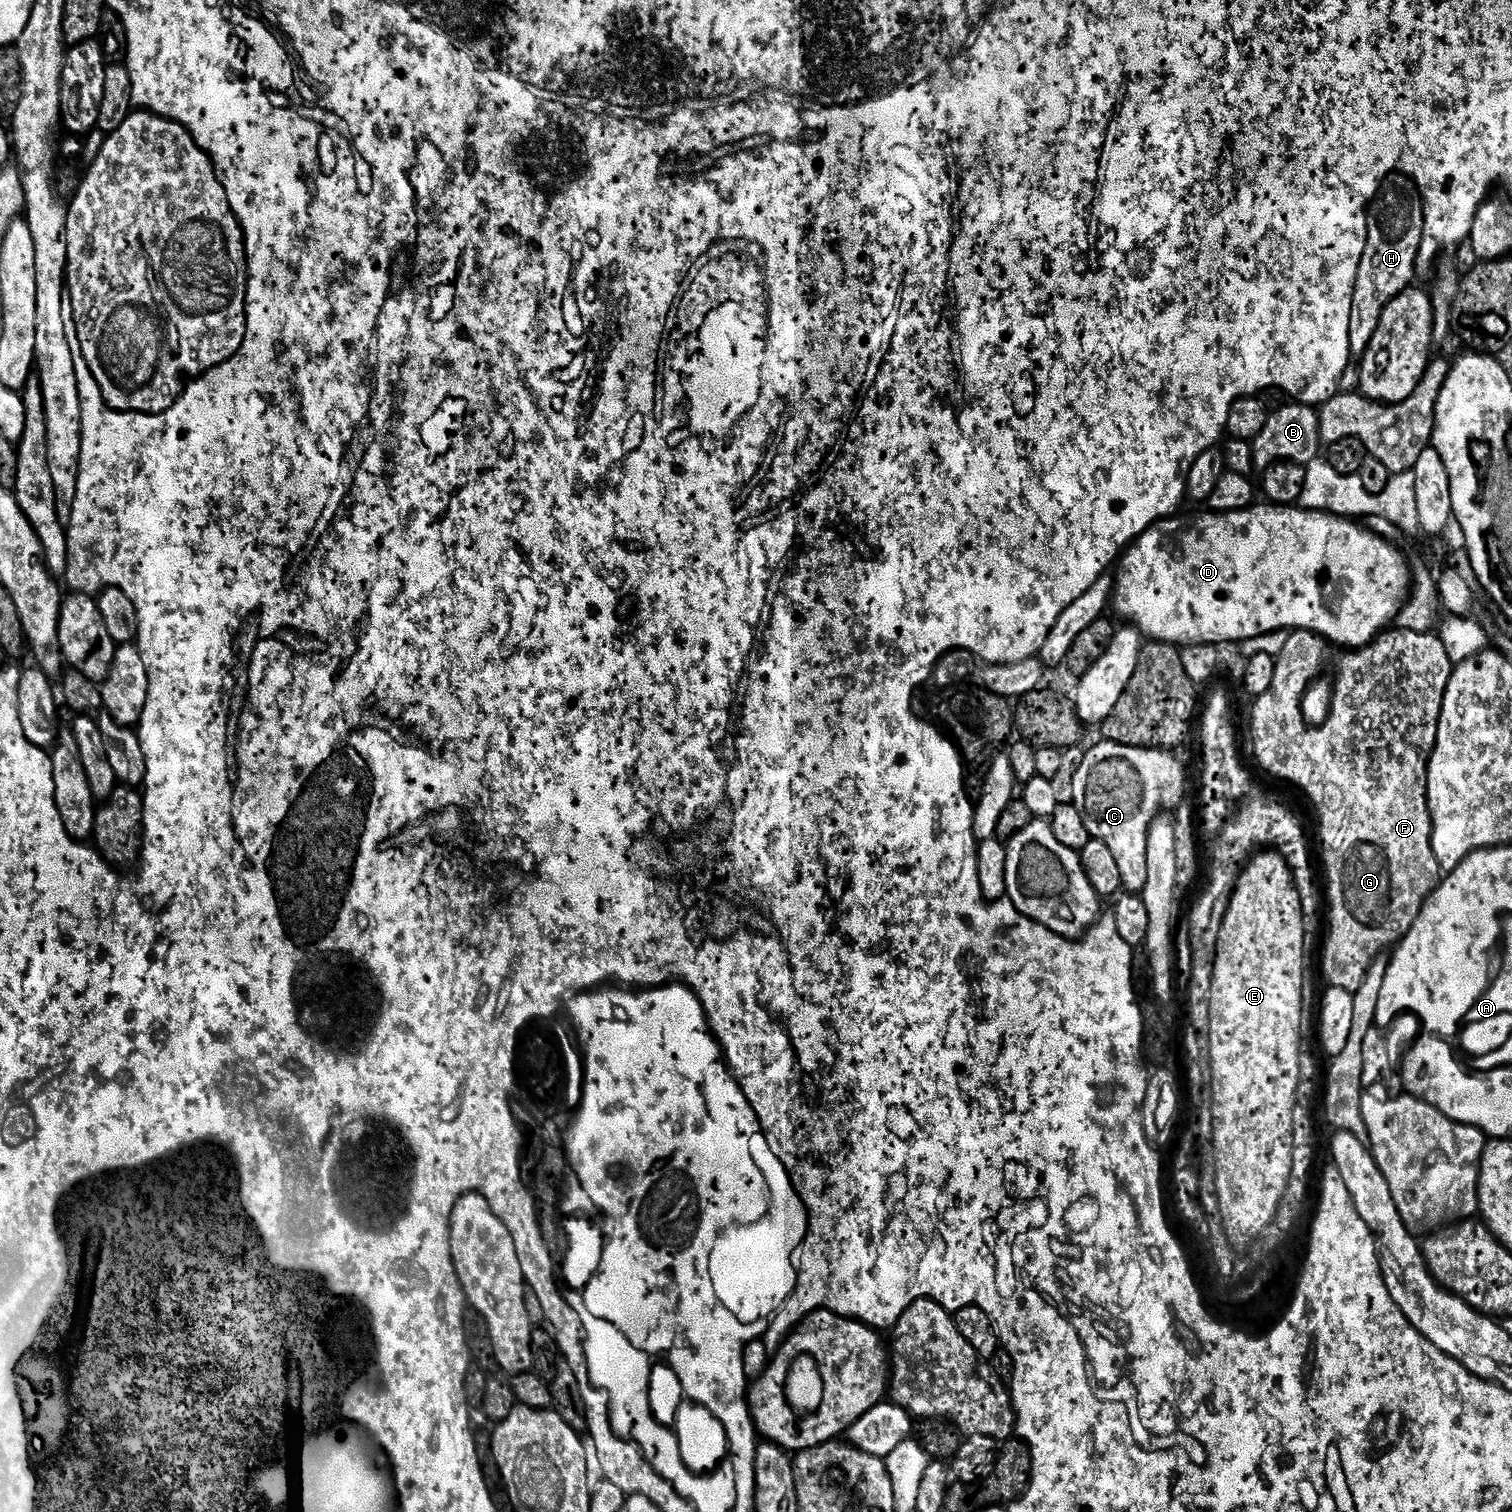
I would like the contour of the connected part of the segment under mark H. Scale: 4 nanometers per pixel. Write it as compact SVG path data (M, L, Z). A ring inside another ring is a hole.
M1395 168L1394 174L1390 178L1390 186L1385 187L1377 196L1376 207L1378 206L1378 209L1375 207L1369 215L1366 249L1363 251L1362 262L1359 263L1358 278L1352 299L1350 348L1353 359L1363 359L1370 342L1373 340L1375 331L1378 330L1378 324L1386 306L1398 294L1411 287L1415 281L1413 278L1416 272L1416 264L1419 265L1420 262L1420 248L1425 232L1424 200L1421 198L1420 188L1417 186L1419 182L1420 179L1418 179L1416 170Z

